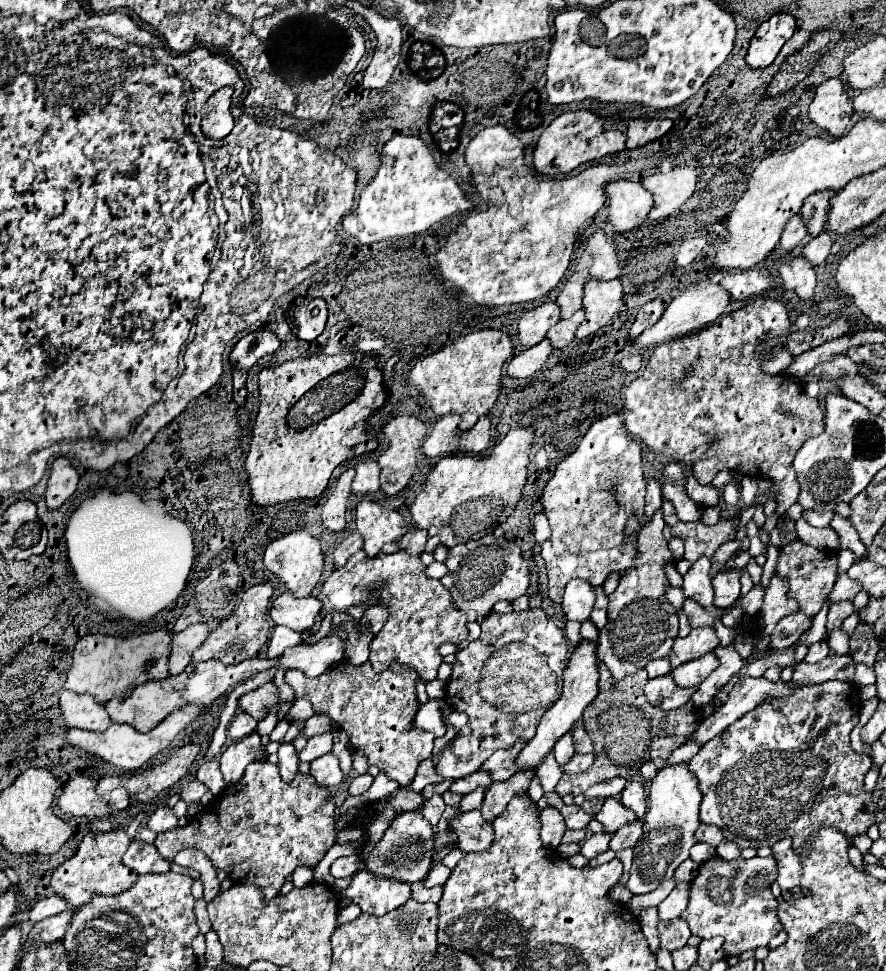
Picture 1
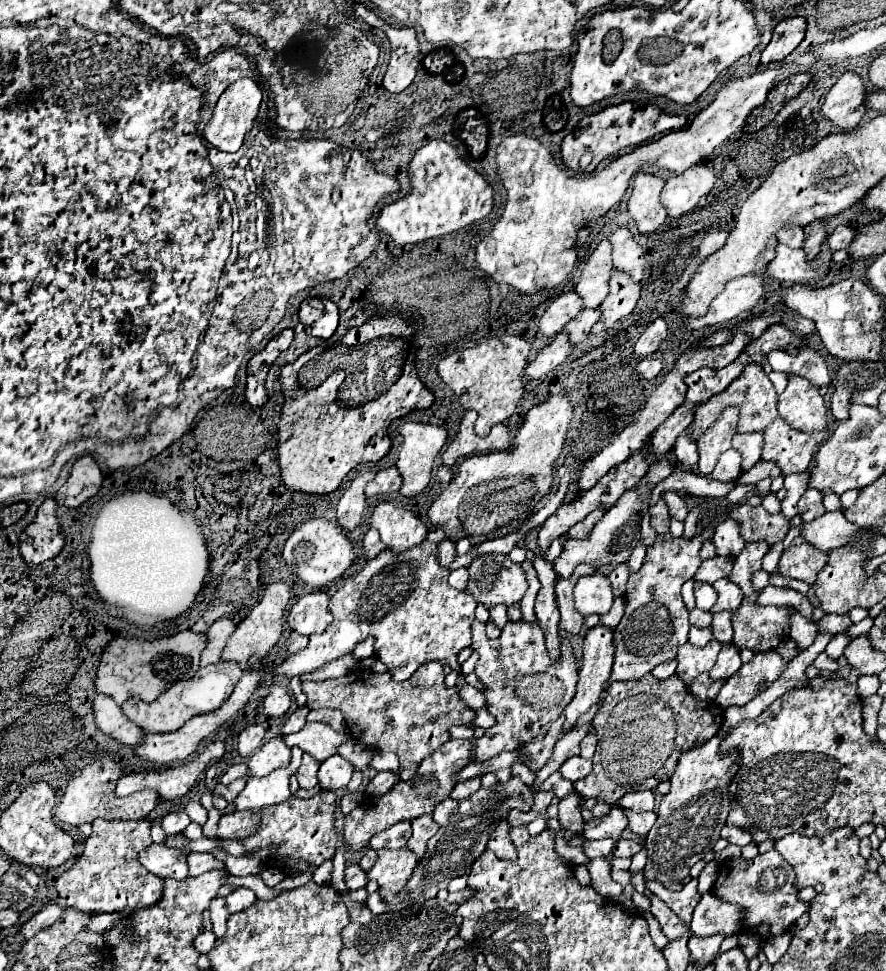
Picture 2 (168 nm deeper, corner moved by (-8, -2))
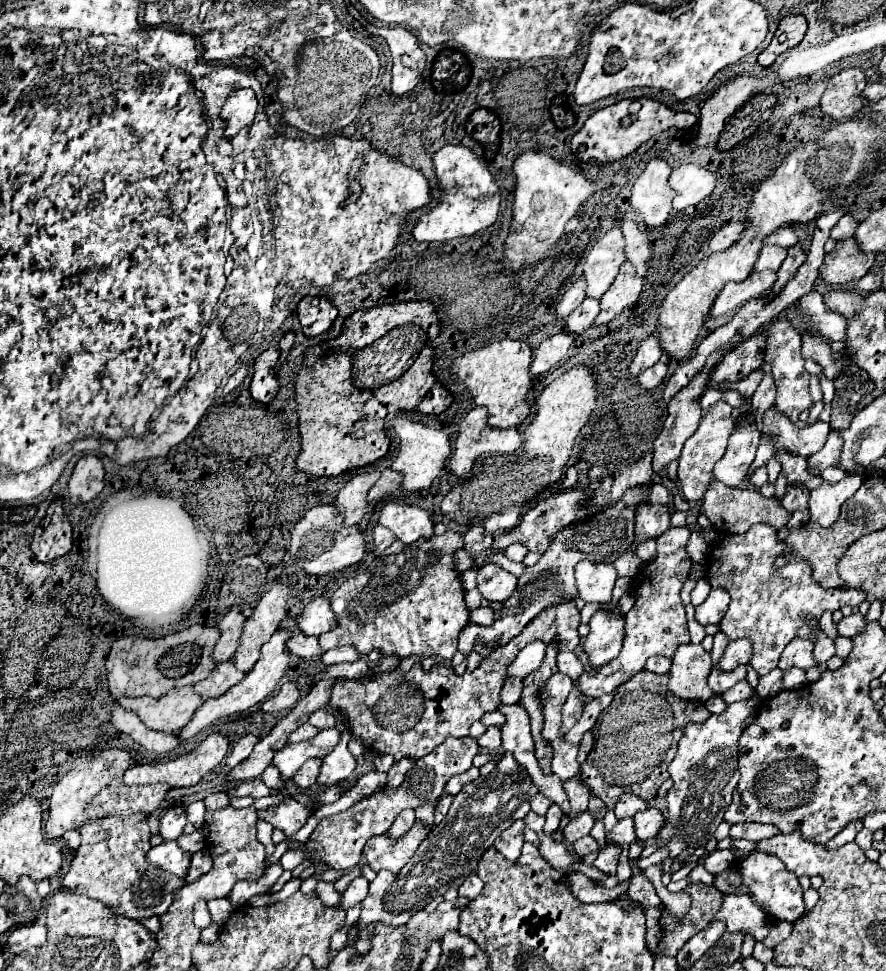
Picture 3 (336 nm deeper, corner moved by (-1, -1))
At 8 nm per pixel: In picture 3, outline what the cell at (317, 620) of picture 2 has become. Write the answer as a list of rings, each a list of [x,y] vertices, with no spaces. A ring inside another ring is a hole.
[[[314,597],[314,601],[304,607],[296,621],[306,635],[320,635],[336,625],[336,617],[324,597]]]

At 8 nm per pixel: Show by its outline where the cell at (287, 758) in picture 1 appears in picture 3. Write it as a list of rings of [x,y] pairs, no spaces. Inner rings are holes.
[[[308,759],[308,761],[306,761],[306,763],[296,771],[296,775],[292,777],[294,785],[300,787],[300,789],[308,789],[310,785],[314,785],[316,779],[318,779],[320,763],[322,763],[320,759]]]

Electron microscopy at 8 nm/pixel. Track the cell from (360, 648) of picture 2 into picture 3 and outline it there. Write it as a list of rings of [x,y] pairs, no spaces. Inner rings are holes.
[[[344,647],[344,649],[332,649],[332,651],[326,651],[322,657],[320,657],[326,665],[332,665],[332,663],[354,663],[360,659],[358,651],[352,649],[352,647]]]

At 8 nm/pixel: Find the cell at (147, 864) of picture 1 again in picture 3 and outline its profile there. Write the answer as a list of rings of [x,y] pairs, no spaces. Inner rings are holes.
[[[166,841],[158,847],[152,847],[146,853],[146,861],[184,879],[190,865],[190,853],[184,853],[176,841]]]

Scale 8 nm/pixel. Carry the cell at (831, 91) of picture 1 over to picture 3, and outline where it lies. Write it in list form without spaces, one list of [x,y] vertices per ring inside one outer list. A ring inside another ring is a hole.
[[[846,69],[836,73],[822,95],[820,109],[824,115],[832,119],[854,117],[858,111],[864,109],[866,99],[862,95],[868,79],[862,69]]]

